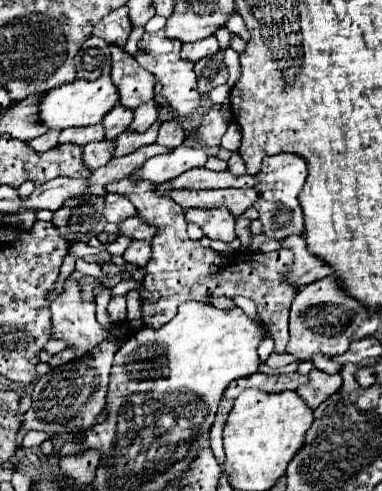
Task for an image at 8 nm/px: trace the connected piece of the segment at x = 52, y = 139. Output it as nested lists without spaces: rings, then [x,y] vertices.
[[[48,130],[46,134],[38,136],[34,142],[30,140],[28,144],[30,144],[34,150],[38,150],[38,152],[46,152],[46,150],[52,150],[52,148],[58,146],[58,134],[60,134],[58,130]]]

